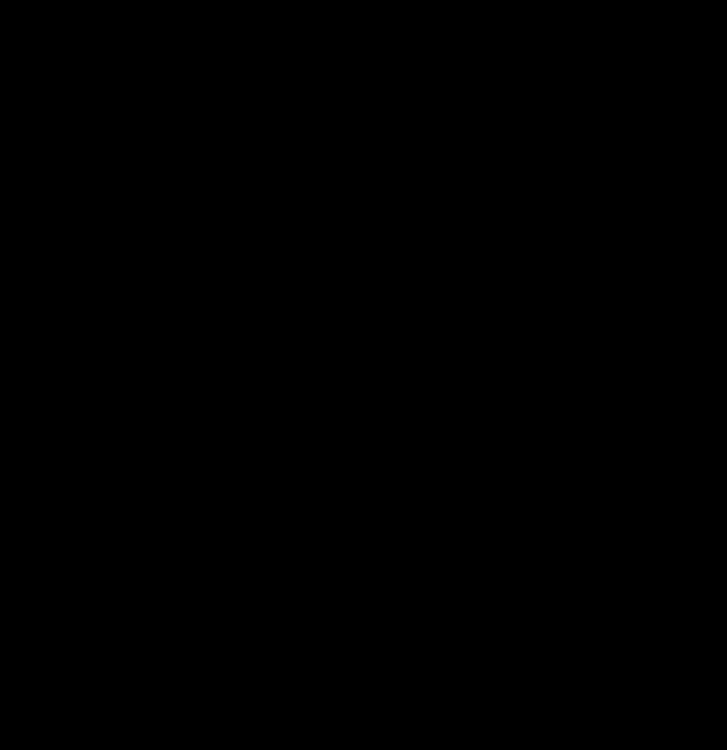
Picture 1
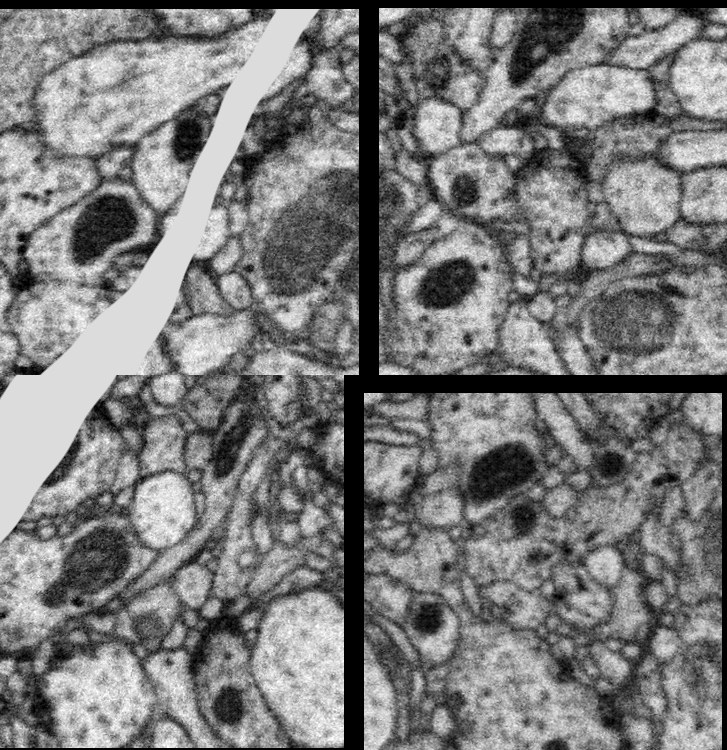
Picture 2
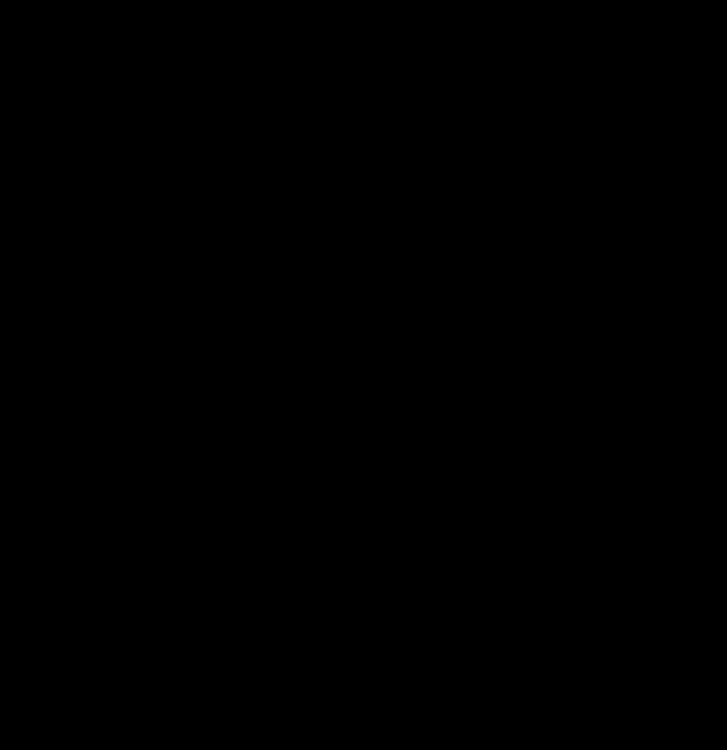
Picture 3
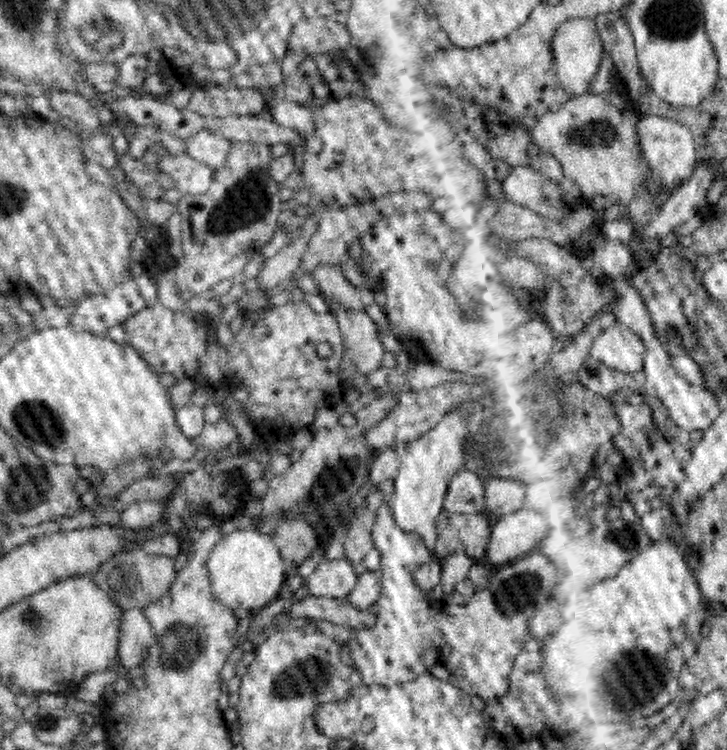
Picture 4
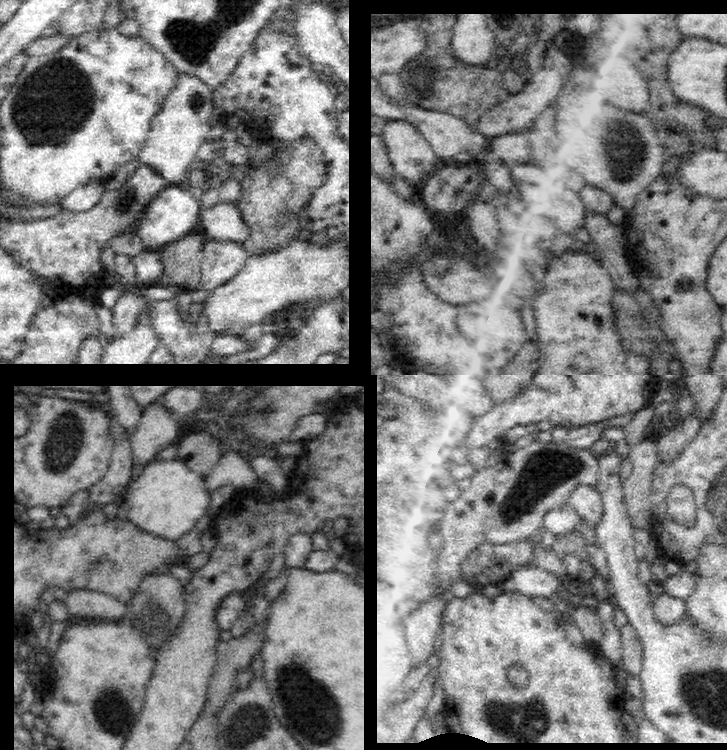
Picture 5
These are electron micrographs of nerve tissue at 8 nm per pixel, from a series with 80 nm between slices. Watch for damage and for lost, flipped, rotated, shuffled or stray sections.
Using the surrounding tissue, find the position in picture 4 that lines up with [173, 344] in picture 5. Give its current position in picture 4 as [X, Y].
[384, 538]

